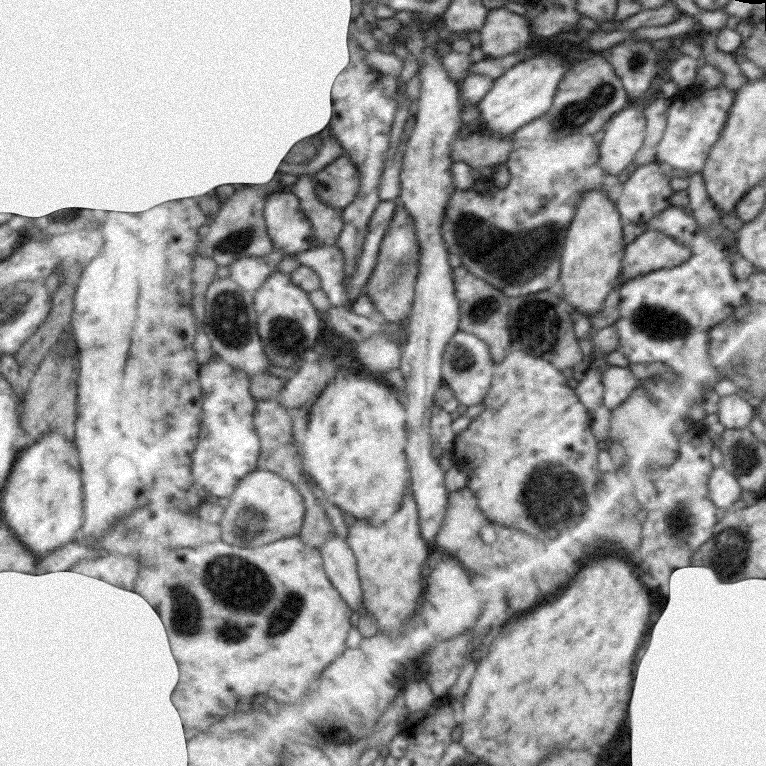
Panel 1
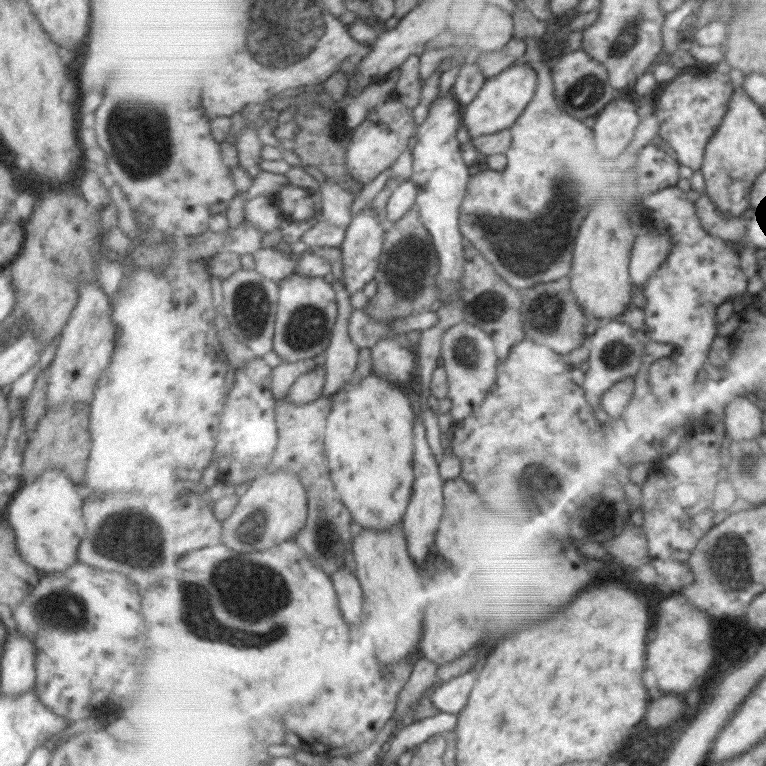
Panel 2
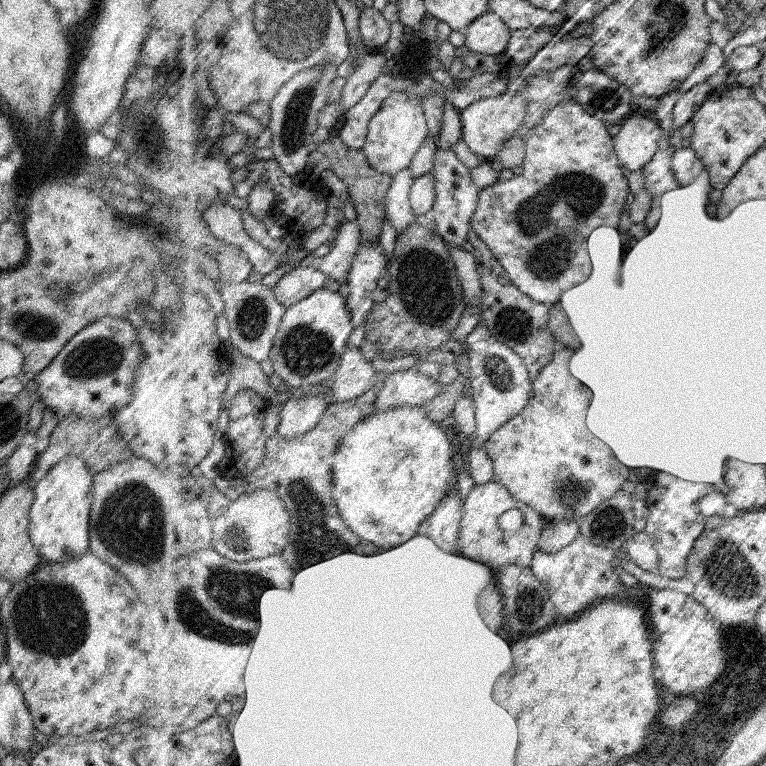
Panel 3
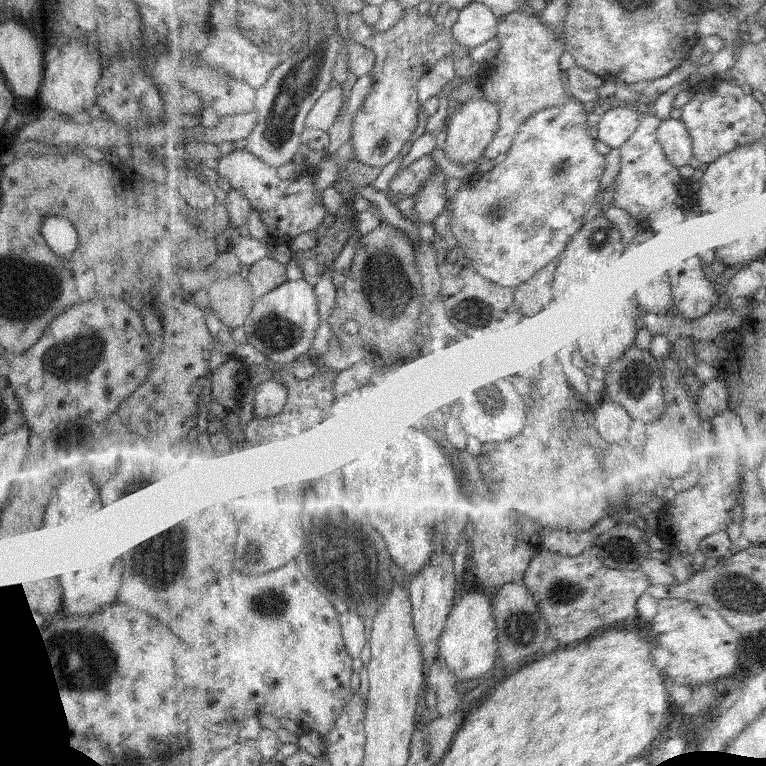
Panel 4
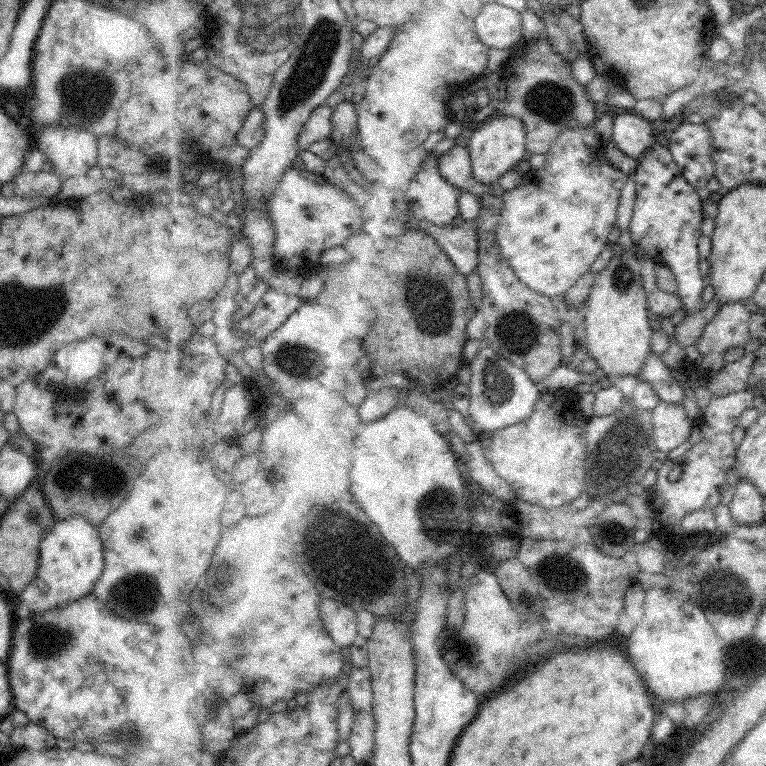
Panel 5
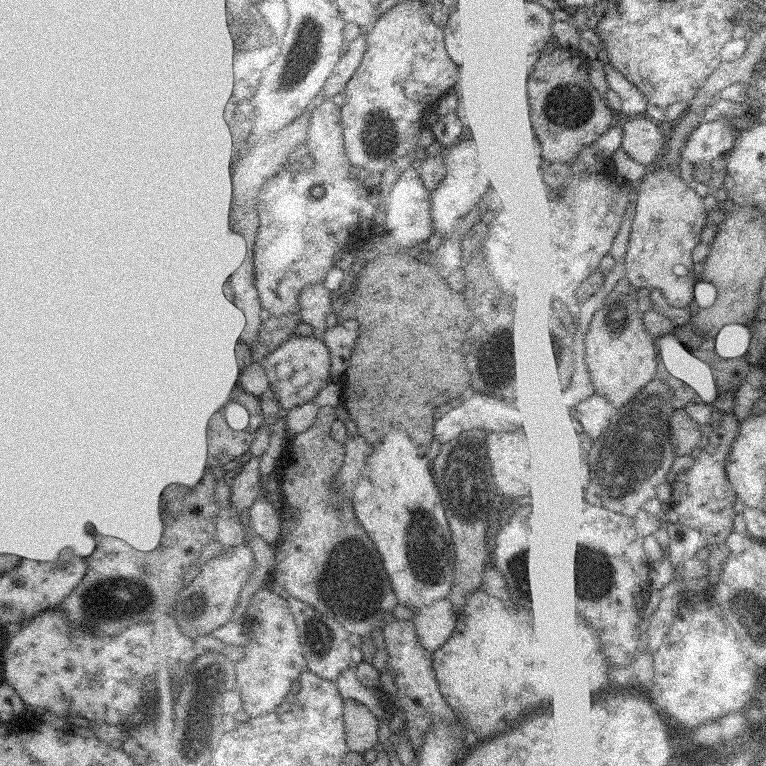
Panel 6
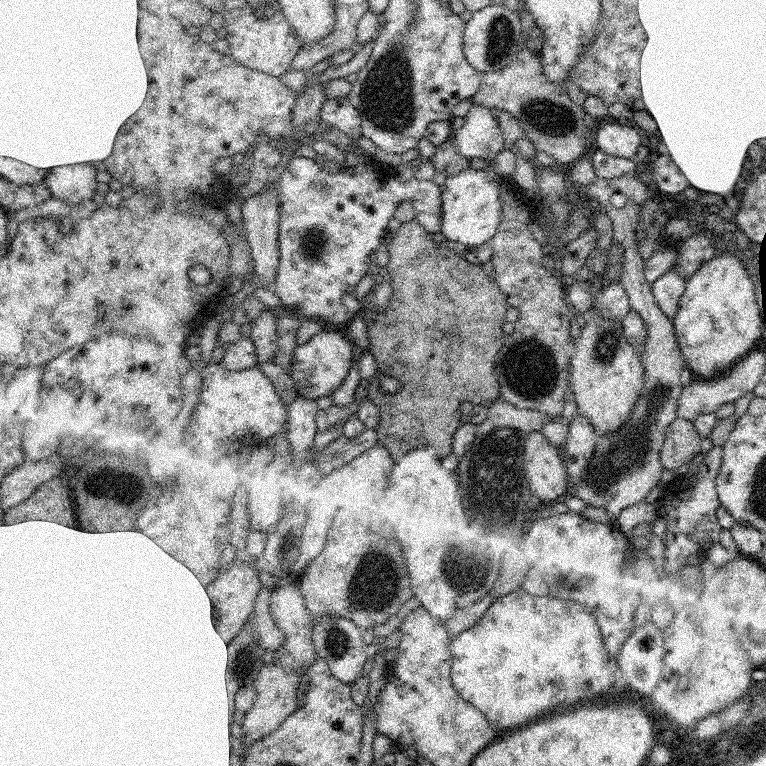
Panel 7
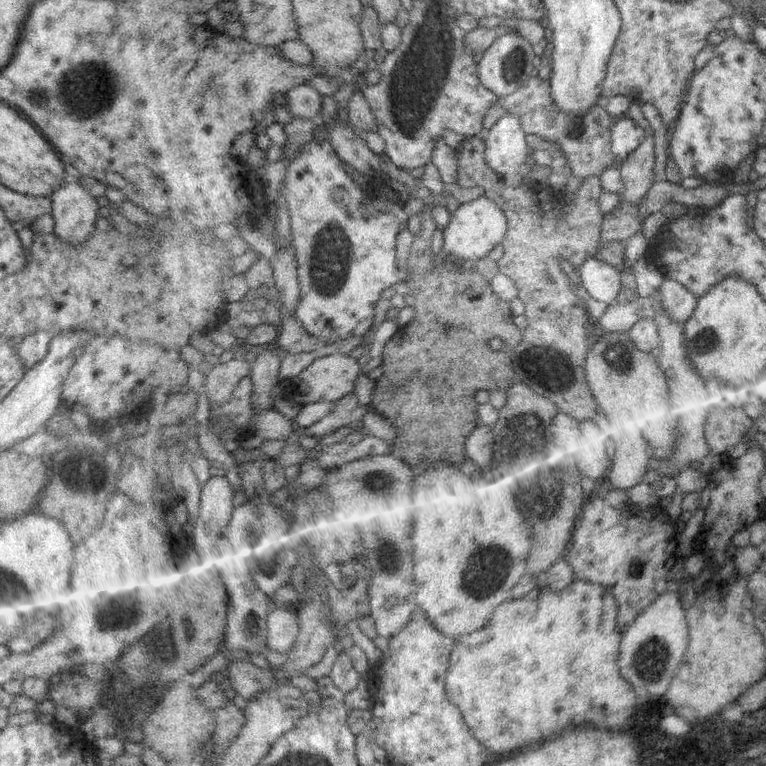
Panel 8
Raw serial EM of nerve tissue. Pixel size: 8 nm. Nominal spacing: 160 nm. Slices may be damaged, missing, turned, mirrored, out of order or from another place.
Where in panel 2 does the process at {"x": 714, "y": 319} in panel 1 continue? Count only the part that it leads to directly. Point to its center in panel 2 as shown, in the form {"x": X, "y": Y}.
{"x": 683, "y": 302}

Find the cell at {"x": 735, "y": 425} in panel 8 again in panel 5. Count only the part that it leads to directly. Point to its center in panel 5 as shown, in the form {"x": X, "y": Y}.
{"x": 672, "y": 428}

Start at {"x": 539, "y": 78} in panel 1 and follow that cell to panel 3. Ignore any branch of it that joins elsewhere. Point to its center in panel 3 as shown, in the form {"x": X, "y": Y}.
{"x": 487, "y": 127}

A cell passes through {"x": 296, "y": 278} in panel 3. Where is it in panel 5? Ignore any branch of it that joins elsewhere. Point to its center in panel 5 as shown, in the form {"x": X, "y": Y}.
{"x": 274, "y": 309}

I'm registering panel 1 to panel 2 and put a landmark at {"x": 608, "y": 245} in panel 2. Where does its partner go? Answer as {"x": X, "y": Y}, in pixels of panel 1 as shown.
{"x": 599, "y": 261}

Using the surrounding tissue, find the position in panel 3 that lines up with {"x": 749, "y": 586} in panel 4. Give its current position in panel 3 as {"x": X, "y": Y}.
{"x": 736, "y": 572}

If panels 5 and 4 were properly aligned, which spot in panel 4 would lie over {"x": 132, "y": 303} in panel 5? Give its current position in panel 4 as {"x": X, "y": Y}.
{"x": 133, "y": 275}

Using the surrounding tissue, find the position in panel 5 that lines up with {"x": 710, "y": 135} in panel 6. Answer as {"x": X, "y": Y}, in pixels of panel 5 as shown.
{"x": 701, "y": 133}

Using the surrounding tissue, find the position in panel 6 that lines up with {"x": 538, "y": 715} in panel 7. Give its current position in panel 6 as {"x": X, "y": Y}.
{"x": 519, "y": 730}

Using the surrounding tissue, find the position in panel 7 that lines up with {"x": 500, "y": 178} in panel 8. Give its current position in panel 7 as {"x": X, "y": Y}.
{"x": 492, "y": 164}

